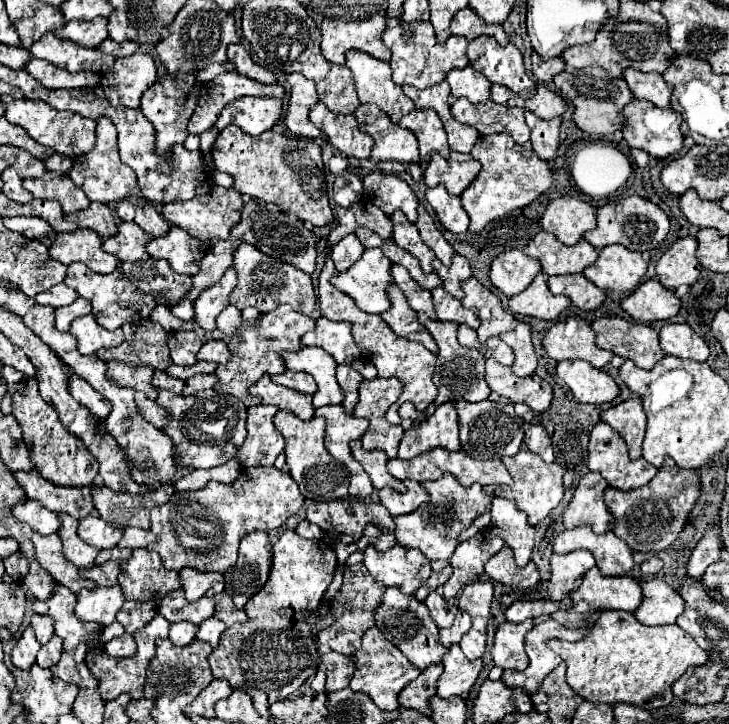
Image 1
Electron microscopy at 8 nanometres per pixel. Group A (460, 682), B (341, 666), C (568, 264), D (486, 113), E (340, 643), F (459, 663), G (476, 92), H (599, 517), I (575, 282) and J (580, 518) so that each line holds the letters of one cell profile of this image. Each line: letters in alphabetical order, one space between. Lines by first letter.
A F
B
C
D
E
G
H J
I

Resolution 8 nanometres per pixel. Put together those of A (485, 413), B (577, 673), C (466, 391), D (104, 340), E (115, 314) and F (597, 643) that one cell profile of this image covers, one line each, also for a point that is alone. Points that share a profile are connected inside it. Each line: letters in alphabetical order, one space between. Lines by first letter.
A
B F
C
D
E

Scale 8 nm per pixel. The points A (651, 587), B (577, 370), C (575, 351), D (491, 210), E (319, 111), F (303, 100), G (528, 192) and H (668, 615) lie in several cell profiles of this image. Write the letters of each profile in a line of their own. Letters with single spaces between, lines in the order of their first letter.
A H
B
C
D G
E
F

